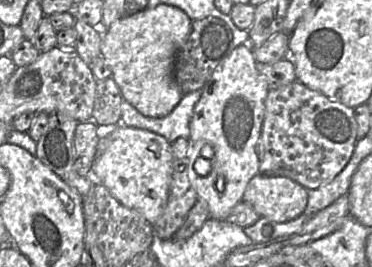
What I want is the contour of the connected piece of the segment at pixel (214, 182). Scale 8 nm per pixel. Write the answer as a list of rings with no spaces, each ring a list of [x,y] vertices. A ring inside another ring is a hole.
[[[250,44],[235,47],[202,89],[190,121],[188,173],[198,200],[207,204],[211,218],[225,221],[231,210],[242,201],[249,181],[260,173],[256,145],[269,91],[267,82],[257,69]],[[205,145],[213,149],[211,170],[208,175],[199,176],[193,166]]]

